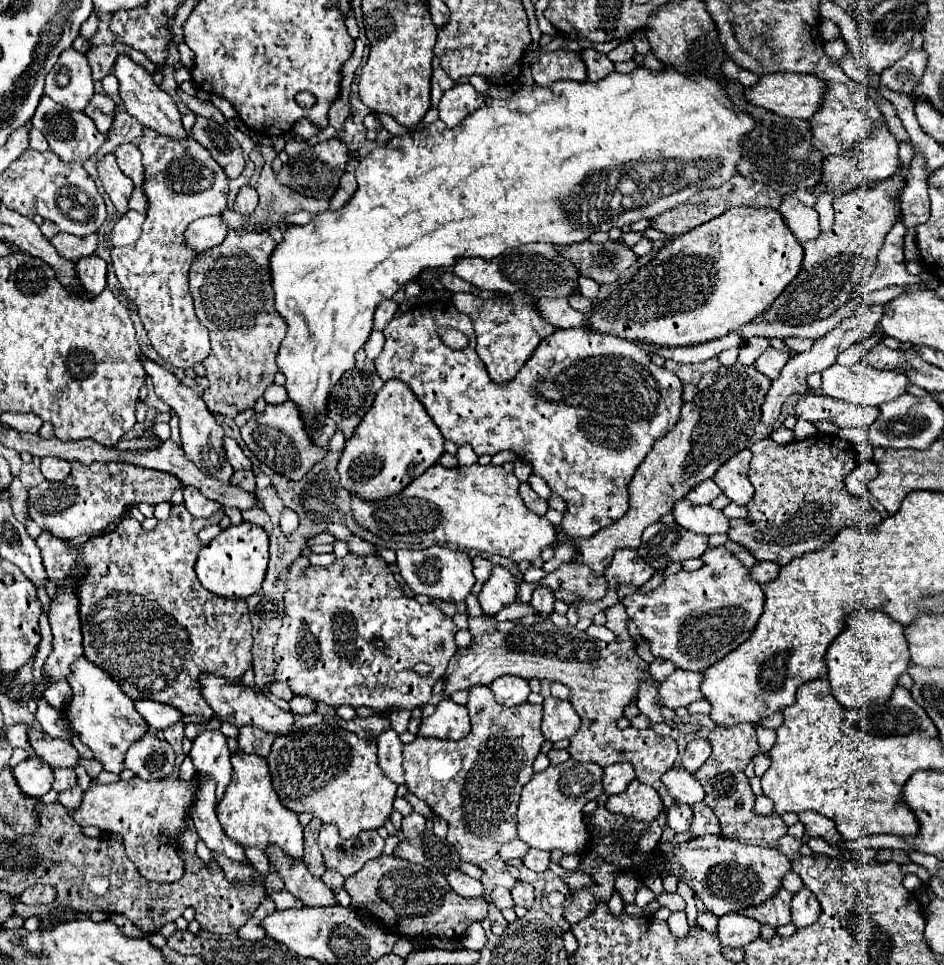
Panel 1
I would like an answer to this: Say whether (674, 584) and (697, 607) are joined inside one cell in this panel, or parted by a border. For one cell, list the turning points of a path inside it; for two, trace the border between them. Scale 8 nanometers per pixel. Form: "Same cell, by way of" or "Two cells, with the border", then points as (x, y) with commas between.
Same cell, by way of (688, 585)

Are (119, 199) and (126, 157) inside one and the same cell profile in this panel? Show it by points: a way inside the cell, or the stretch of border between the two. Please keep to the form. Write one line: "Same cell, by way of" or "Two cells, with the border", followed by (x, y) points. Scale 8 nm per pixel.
Two cells, with the border (114, 152), (119, 169), (129, 179), (131, 179), (134, 187)

